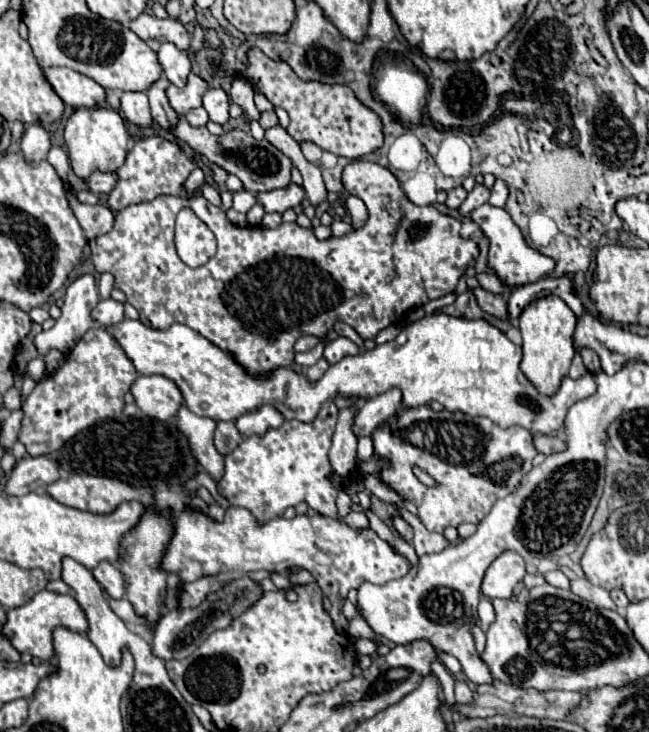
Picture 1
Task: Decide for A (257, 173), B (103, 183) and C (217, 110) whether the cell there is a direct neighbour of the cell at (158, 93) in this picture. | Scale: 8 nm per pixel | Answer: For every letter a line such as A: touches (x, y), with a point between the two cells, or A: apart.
A: touches (176, 125)
B: apart
C: apart

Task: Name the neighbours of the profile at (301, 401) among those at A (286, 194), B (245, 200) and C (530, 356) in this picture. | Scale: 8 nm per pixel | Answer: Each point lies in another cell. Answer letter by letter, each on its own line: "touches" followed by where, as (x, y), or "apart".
A: apart
B: apart
C: touches (531, 381)

